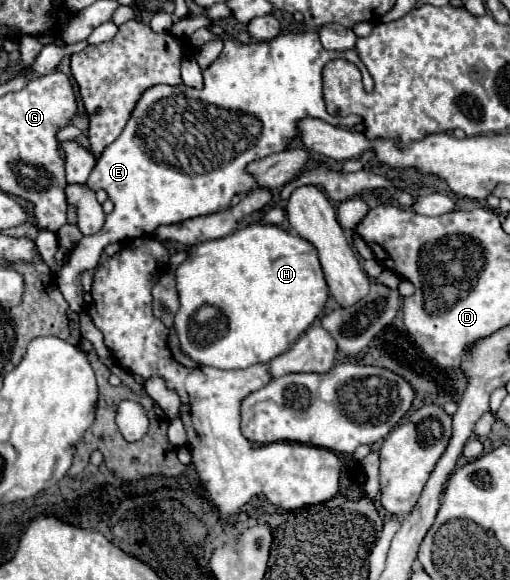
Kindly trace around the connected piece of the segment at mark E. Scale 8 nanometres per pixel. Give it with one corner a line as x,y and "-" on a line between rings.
307,31
307,33
281,33
281,35
277,35
275,39
263,41
263,43
241,43
241,41
235,41
235,39
223,39
223,43
225,43
225,47
223,47
221,55
203,71
203,89
191,89
191,87
187,87
187,85
183,85
183,83
181,83
181,85
175,85
175,87
171,87
171,85
153,85
151,89
145,89
143,97
137,101
137,105
135,105
135,109
133,109
133,113
131,113
131,117
129,117
129,121
127,121
123,133
121,133
109,147
105,147
103,155
97,159
97,165
95,165
95,169
91,171
91,177
89,177
87,185
89,185
91,189
105,189
107,195
109,195
109,199
115,203
115,209
113,209
113,213
107,215
105,225
103,225
103,229
101,229
99,233
89,235
89,237
83,237
83,239
77,243
77,247
71,251
69,263
67,263
67,265
61,269
61,273
57,275
59,291
63,293
65,301
69,303
69,307
71,307
75,313
81,313
81,309
83,309
81,271
93,269
93,267
97,265
97,261
99,261
101,251
103,251
109,243
123,241
123,239
131,239
131,237
141,237
141,235
151,235
159,225
181,223
181,221
187,221
187,219
193,219
193,217
199,217
199,215
209,215
209,213
225,211
225,209
229,207
233,195
245,193
245,191
249,191
249,189
255,187
253,177
251,177
249,173
245,173
245,165
247,165
249,161
263,159
263,157
267,157
267,155
271,155
271,153
285,151
285,149
287,149
285,143
291,141
291,139
297,135
297,131
293,129
293,125
295,125
299,119
303,119
303,117
319,117
319,119
323,119
323,121
327,121
327,123
331,123
331,125
337,125
337,127
353,127
355,123
361,123
361,117
359,117
359,115
347,115
347,117
333,117
333,115
329,115
327,109
325,109
323,93
321,93
321,71
323,71
325,63
331,61
331,59
335,59
335,57
343,57
343,59
355,63
355,65
359,67
359,71
363,73
363,87
365,87
365,91
367,91
367,93
373,91
373,79
371,79
367,67
363,65
361,57
357,55
355,49
347,49
347,51
327,51
327,49
323,49
323,45
321,45
321,41
319,41
317,31

